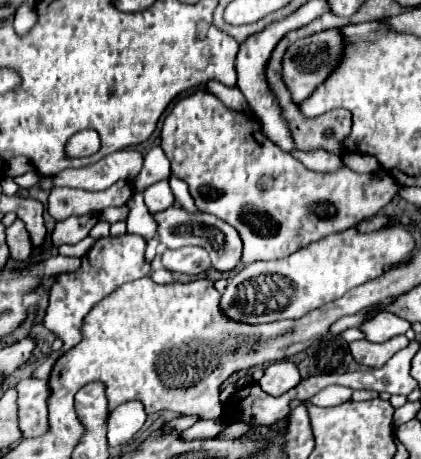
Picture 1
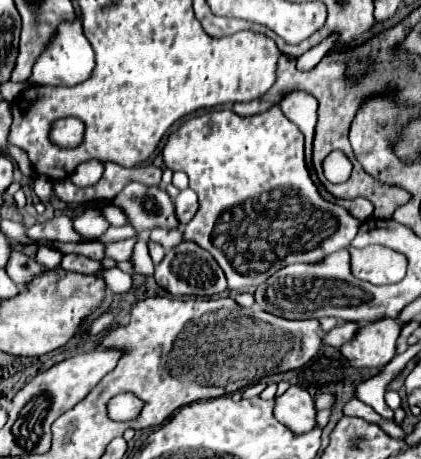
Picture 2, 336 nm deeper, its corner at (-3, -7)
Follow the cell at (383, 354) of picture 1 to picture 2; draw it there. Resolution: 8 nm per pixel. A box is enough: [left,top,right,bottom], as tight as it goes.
[341,320,401,368]

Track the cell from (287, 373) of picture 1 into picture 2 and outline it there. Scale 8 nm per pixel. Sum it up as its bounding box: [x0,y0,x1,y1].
[275,386,315,434]

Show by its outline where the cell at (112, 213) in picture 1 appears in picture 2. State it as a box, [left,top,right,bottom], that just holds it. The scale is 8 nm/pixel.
[113,184,179,236]

